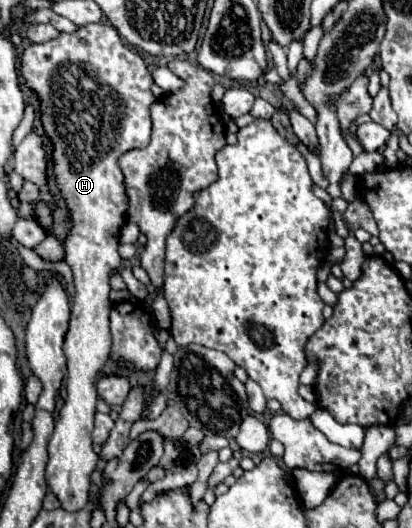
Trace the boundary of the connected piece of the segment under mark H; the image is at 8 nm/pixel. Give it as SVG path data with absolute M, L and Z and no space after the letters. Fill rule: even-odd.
M88 24L80 30L68 34L60 32L58 38L30 44L20 62L20 76L24 78L24 86L30 88L38 100L42 102L40 122L46 126L46 136L52 144L52 170L56 178L56 186L62 194L62 200L70 214L70 232L64 242L66 262L74 274L74 300L72 300L72 318L70 330L64 340L64 354L68 358L68 378L66 378L66 400L60 410L60 418L56 422L54 434L48 442L48 464L46 464L46 484L50 492L58 498L60 508L66 512L82 510L90 500L90 474L96 468L98 454L92 450L92 428L96 414L96 376L102 370L104 362L110 356L110 274L122 264L118 254L120 244L120 228L126 222L128 196L122 170L118 166L118 158L134 148L146 148L150 142L150 106L156 102L150 86L154 84L152 76L146 70L144 60L122 44L118 32L110 24ZM106 102L106 112L92 112L98 104Z

